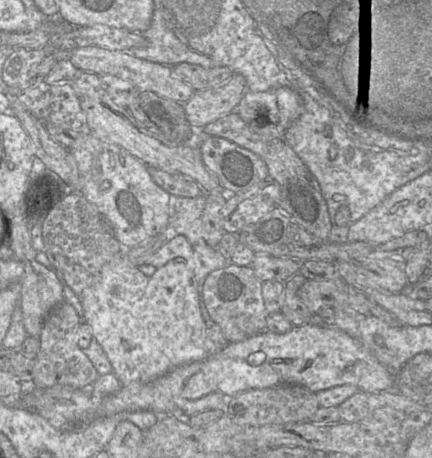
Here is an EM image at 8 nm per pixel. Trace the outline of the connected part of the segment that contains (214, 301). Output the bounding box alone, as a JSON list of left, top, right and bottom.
[202,263,268,343]

